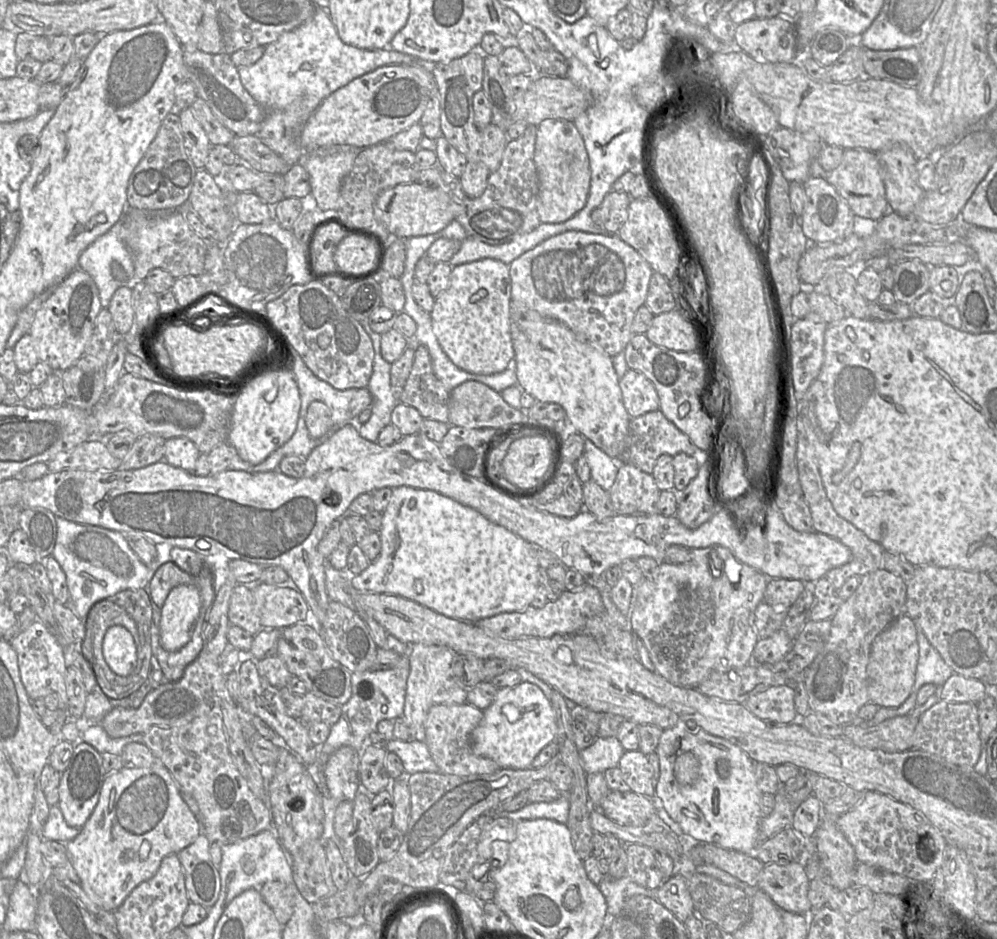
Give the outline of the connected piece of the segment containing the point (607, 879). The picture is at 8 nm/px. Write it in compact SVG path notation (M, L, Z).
M605 874L598 886L606 899L609 919L622 914L623 904L631 896L644 895L657 900L657 889L645 888L627 875L616 879Z

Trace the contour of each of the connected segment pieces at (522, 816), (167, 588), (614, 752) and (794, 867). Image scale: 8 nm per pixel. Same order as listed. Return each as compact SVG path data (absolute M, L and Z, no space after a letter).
M562 793L553 802L529 803L516 811L498 811L496 817L507 817L513 821L547 818L566 824L569 816L568 793Z
M168 561L161 564L155 571L153 577L148 583L148 592L151 598L152 605L152 621L150 627L151 636L151 648L152 654L150 660L150 672L148 677L153 677L155 671L159 671L157 676L159 684L163 685L167 680L162 671L160 664L155 657L157 655L157 645L161 645L160 638L158 638L157 623L158 623L158 612L163 606L169 592L178 585L191 583L197 585L197 575L191 575L182 569L180 569L173 561Z
M597 737L594 743L579 752L586 774L604 773L608 768L615 768L625 752L617 737Z
M802 861L786 865L765 865L756 886L764 891L778 908L803 915L811 913L808 887L809 880Z

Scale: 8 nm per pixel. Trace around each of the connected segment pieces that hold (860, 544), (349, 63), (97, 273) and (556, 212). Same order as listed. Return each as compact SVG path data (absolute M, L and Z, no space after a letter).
M798 434L797 440L797 466L803 498L810 509L814 531L838 540L847 546L852 553L852 558L848 563L833 568L826 573L827 579L831 582L836 591L843 586L848 578L854 575L863 576L882 568L883 547L869 539L861 530L839 516L834 510L822 482L814 449L808 440L800 434Z
M317 8L306 23L283 33L265 47L263 56L255 64L238 67L238 72L242 85L265 113L257 136L285 162L294 165L308 155L300 144L300 133L323 100L352 80L379 67L412 65L415 60L391 48L366 50L345 44L327 10Z
M122 218L90 244L79 256L78 269L88 273L97 286L102 308L108 308L115 291L123 286L111 274L111 264L118 262L126 272L128 281L134 281L132 255L120 238Z
M547 119L537 126L534 162L538 176L536 210L541 223L562 223L579 212L590 190L589 157L573 121Z

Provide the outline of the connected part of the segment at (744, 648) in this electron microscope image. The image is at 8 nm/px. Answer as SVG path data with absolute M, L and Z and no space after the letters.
M710 546L706 548L691 549L691 559L682 564L673 564L666 561L659 562L658 574L654 579L643 579L634 586L628 618L632 630L644 643L652 660L655 672L664 677L670 683L679 687L697 688L712 672L724 673L732 668L746 666L753 661L753 651L760 639L754 629L754 612L763 601L769 578L761 571L740 561L728 548L723 546Z

